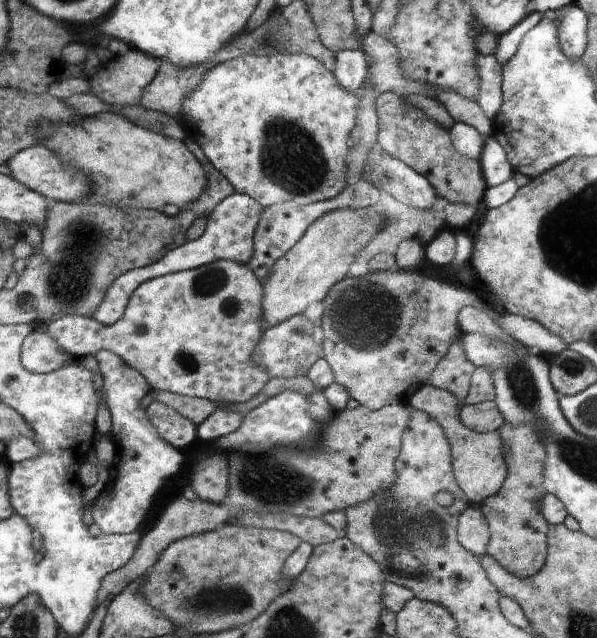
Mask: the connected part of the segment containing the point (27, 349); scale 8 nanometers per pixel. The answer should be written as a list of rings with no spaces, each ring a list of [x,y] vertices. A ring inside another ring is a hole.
[[[34,331],[25,340],[22,351],[24,366],[33,373],[50,374],[75,360],[50,334]]]

